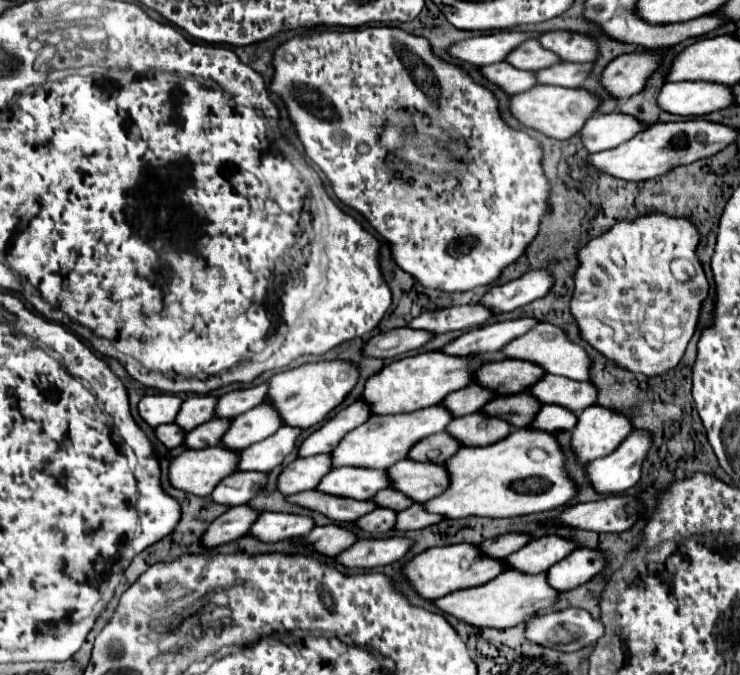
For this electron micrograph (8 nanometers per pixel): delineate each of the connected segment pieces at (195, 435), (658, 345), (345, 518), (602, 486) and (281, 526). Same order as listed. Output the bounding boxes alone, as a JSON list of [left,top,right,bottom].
[[183,418,229,448],[569,210,709,376],[287,490,375,522],[585,430,651,494],[247,512,315,544]]

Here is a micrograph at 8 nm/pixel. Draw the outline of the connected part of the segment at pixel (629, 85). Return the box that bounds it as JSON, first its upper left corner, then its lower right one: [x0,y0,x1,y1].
[601,50,663,100]

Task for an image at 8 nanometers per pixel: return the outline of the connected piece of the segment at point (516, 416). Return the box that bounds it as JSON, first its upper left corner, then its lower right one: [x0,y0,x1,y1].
[481,392,539,428]

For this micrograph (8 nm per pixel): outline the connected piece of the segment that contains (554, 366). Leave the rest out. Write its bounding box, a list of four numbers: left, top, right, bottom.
[501,324,589,380]

